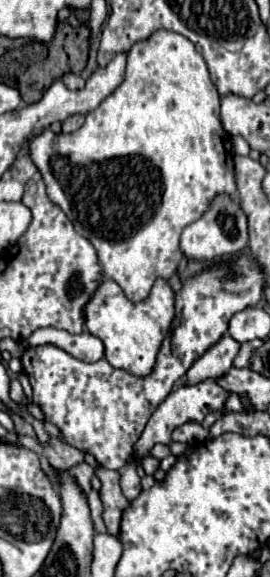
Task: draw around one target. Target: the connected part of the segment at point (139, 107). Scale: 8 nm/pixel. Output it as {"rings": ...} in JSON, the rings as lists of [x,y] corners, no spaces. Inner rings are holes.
{"rings":[[[156,31],[150,39],[136,43],[128,51],[128,65],[126,65],[124,83],[110,97],[106,97],[92,113],[86,115],[86,121],[78,131],[68,133],[68,135],[64,135],[64,133],[56,135],[56,133],[46,129],[40,135],[32,137],[30,139],[30,157],[32,157],[34,165],[38,167],[38,171],[42,173],[42,179],[48,187],[50,201],[56,203],[68,215],[76,233],[80,233],[82,237],[86,237],[94,245],[104,275],[114,279],[122,287],[126,297],[132,301],[146,299],[156,277],[168,279],[176,271],[176,267],[182,259],[182,251],[178,247],[180,233],[186,225],[190,225],[192,221],[202,217],[202,213],[208,209],[208,203],[212,201],[212,197],[216,197],[218,193],[228,193],[230,197],[238,197],[236,179],[234,179],[232,143],[230,143],[230,135],[224,131],[224,127],[220,123],[220,95],[210,81],[210,75],[208,75],[208,69],[204,65],[202,55],[194,49],[194,45],[186,37],[172,33],[172,31]]]}

